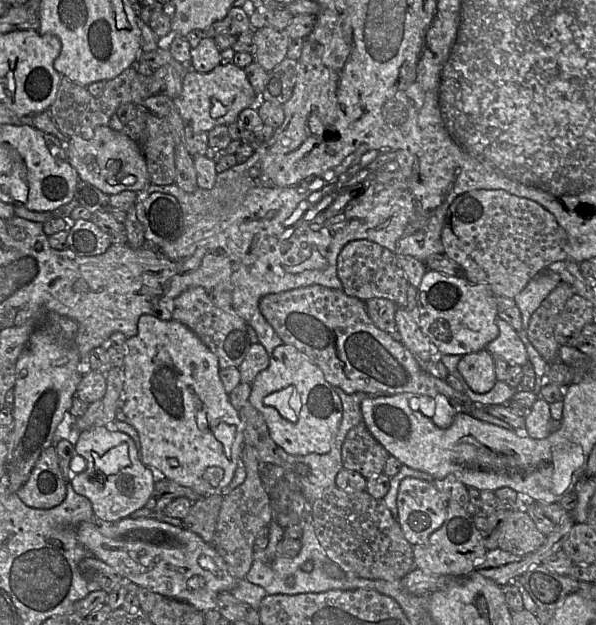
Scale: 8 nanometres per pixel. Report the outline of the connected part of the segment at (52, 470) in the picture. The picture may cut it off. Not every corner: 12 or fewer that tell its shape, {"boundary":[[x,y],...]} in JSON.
{"boundary":[[56,447],[42,451],[16,494],[50,509],[66,498]]}

